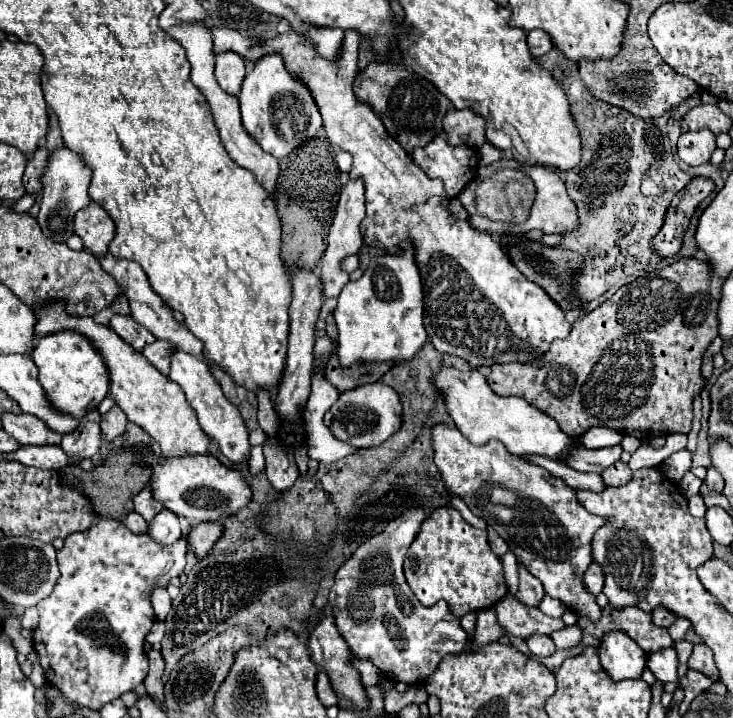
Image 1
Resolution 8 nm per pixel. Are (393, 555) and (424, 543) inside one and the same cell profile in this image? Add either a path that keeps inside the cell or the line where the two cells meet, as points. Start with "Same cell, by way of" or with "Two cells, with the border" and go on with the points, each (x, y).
Two cells, with the border (426, 516), (419, 534), (411, 543), (405, 555), (403, 563), (407, 583), (415, 597), (422, 603)

